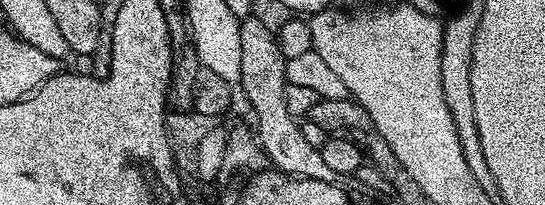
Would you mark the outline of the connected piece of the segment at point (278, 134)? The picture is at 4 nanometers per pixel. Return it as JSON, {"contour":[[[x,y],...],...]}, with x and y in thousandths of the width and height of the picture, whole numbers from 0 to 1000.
{"contour":[[[450,93],[440,127],[444,380],[437,424],[451,439],[461,541],[464,551],[470,541],[466,580],[477,600],[481,693],[499,756],[499,780],[506,780],[514,820],[528,820],[528,839],[550,839],[554,868],[587,859],[589,873],[622,878],[624,859],[613,849],[613,829],[600,820],[585,722],[569,712],[569,698],[561,693],[556,620],[547,600],[545,571],[532,556],[528,507],[521,493],[521,434],[530,405],[521,371],[525,298],[514,239],[514,210],[506,195],[506,156],[470,93]]]}

